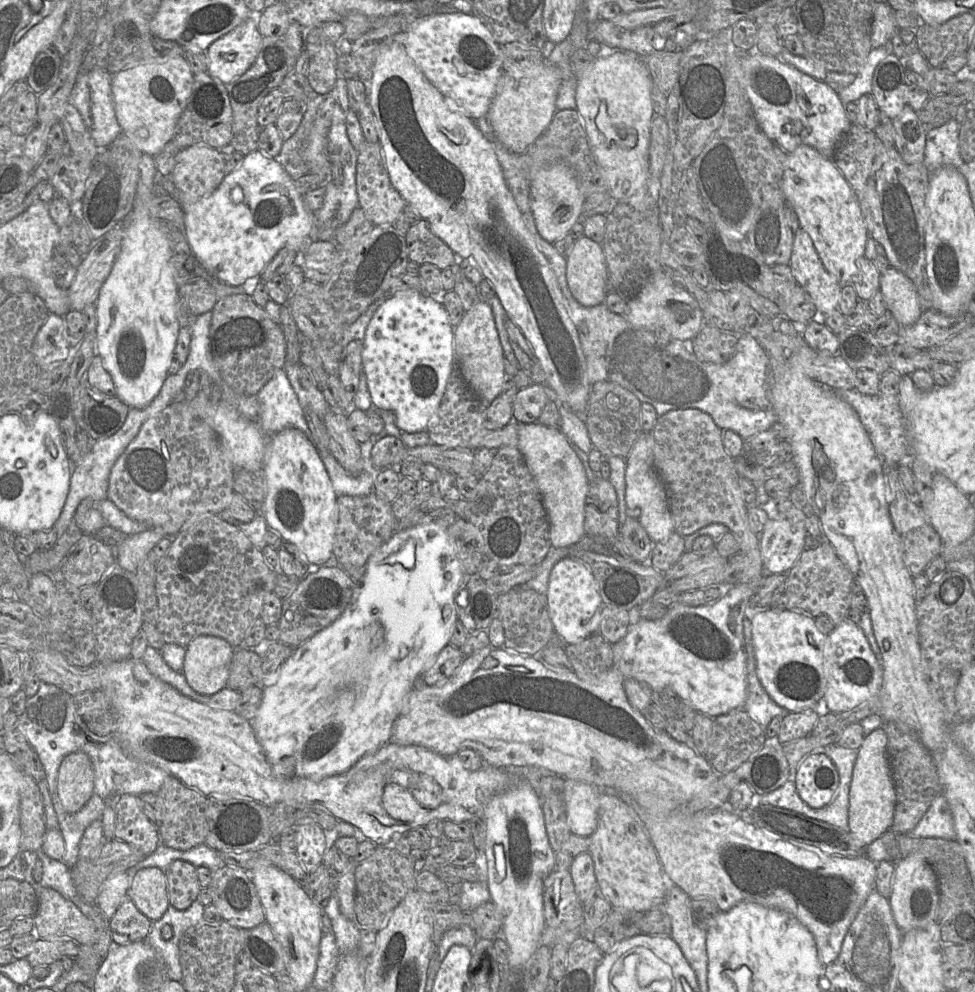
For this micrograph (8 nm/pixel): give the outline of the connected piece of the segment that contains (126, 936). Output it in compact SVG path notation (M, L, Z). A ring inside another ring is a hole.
M127 894L110 919L112 941L119 945L145 941L150 933L152 923L152 920L137 908Z

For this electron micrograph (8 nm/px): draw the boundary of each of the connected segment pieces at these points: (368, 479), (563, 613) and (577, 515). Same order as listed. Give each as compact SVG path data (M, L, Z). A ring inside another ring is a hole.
M320 453L320 456L338 497L366 496L374 492L375 473L352 474L345 470L331 453Z
M571 557L559 560L550 573L546 598L555 634L566 644L580 643L598 633L603 602L598 583L586 564Z
M539 422L517 423L518 448L537 484L549 521L553 548L570 548L585 536L585 500L589 482L580 458L560 429Z

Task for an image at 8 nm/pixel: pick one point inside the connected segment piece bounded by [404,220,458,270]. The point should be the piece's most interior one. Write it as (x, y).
(423, 247)

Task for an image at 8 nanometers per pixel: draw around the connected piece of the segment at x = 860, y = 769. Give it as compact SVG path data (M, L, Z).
M883 726L875 729L864 740L858 749L853 769L849 793L849 832L865 848L890 830L895 810L895 789L887 757L887 734Z

